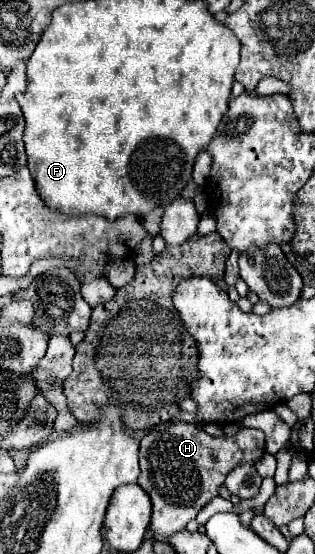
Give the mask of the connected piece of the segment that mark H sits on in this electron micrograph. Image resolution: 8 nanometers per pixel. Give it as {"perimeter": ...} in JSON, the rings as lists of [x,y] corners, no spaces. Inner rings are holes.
{"perimeter":[[[166,422],[158,424],[140,440],[140,476],[138,484],[152,500],[152,522],[150,528],[156,532],[158,538],[168,538],[174,532],[184,530],[184,526],[196,518],[196,514],[218,496],[218,488],[224,484],[228,472],[240,464],[254,464],[264,456],[264,432],[254,428],[242,428],[236,436],[222,436],[214,438],[206,434],[198,424],[188,422]]]}

